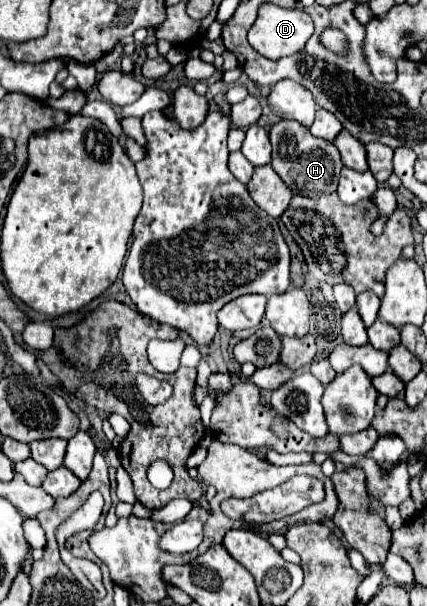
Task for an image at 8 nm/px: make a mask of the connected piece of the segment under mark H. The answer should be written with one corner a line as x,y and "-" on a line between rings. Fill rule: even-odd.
281,119
279,123
275,123
269,131
269,137
273,145
271,167
293,193
305,197
321,197
337,189
341,159
337,147
331,141
313,137
307,127
301,127
301,123
291,119

